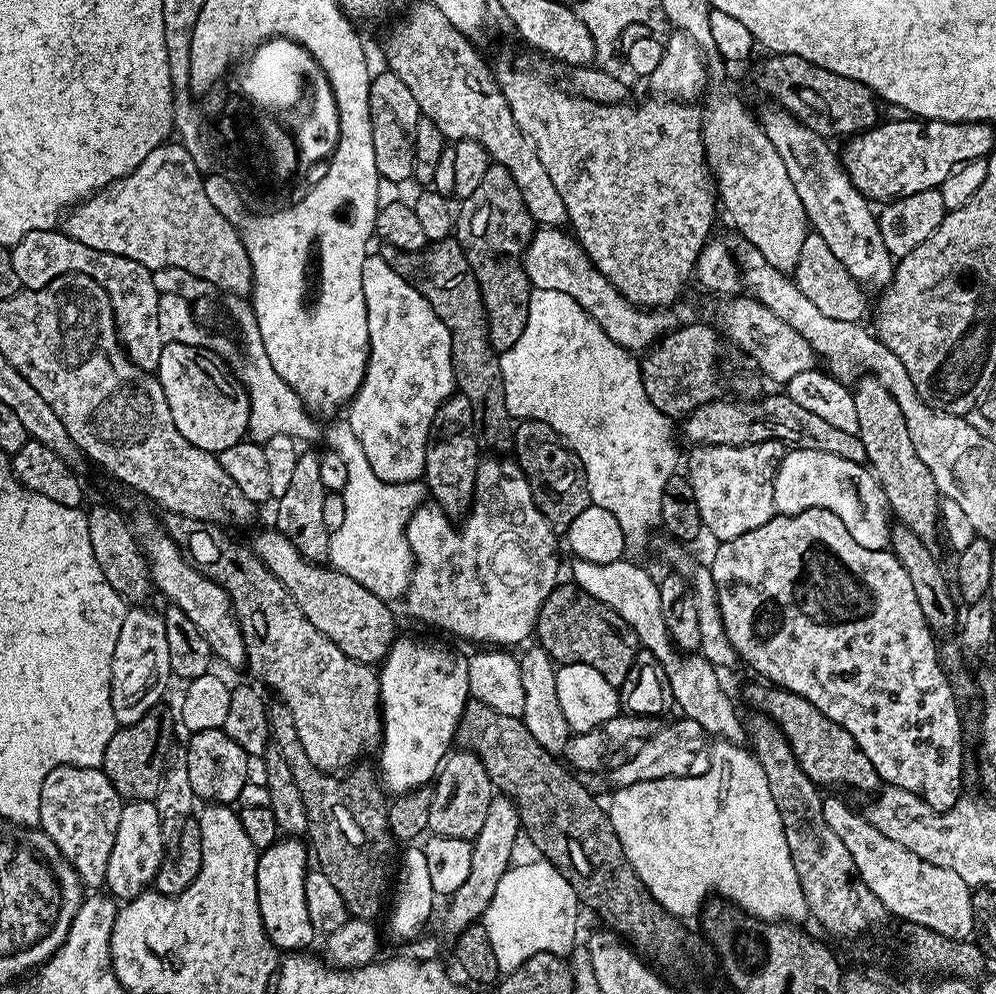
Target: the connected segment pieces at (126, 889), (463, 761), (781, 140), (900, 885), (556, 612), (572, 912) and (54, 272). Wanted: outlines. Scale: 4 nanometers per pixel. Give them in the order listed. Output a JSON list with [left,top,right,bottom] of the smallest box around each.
[[104,800,166,901],[428,750,493,840],[758,106,894,289],[856,852,973,941],[534,583,641,685],[482,859,582,974],[11,229,162,373]]

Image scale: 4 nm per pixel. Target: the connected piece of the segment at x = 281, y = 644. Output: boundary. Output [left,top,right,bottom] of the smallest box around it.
[162,514,384,774]

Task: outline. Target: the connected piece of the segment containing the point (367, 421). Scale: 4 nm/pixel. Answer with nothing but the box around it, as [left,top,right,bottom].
[346,254,454,484]

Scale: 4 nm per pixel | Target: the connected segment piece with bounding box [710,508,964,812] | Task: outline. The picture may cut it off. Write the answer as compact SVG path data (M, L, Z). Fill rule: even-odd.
M811 508L793 516L777 514L762 526L733 540L723 541L717 548L720 549L710 561L716 587L716 604L720 607L724 629L737 657L741 661L745 660L760 675L757 677L763 678L769 685L785 688L788 692L806 698L817 710L826 714L826 718L830 718L838 727L845 728L854 742L858 742L862 754L870 758L874 770L885 785L910 790L916 796L921 796L935 812L952 808L962 798L960 779L964 776L964 732L960 729L960 708L956 705L956 692L948 681L949 673L942 663L938 644L936 648L937 637L922 614L922 606L918 606L918 597L914 594L914 586L902 562L898 562L891 551L879 552L858 546L858 542L850 538L850 530L846 530L842 518L838 518L838 514L834 514L830 508Z

